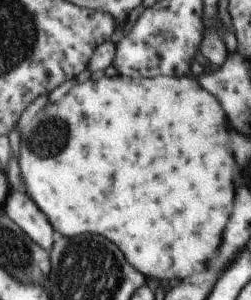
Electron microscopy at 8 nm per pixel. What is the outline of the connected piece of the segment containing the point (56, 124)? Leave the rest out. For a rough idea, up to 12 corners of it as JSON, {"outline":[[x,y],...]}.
{"outline":[[103,76],[21,132],[24,192],[143,274],[201,270],[233,204],[219,102]]}

